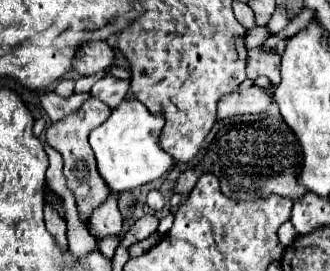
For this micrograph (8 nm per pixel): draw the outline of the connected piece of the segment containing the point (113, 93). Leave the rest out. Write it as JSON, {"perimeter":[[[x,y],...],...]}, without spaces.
{"perimeter":[[[106,75],[92,87],[92,97],[104,101],[108,107],[116,107],[128,93],[130,89],[130,79],[116,79],[112,75]]]}

